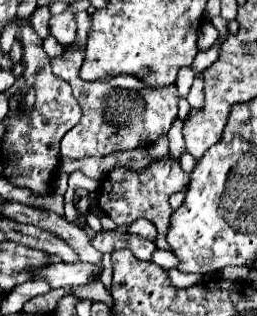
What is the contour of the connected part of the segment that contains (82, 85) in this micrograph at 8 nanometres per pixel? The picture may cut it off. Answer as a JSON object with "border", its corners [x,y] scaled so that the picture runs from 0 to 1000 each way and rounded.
{"border":[[[288,155],[257,161],[241,180],[202,187],[210,237],[272,263],[280,294],[296,294],[296,320],[319,345],[311,389],[288,408],[272,408],[241,440],[241,497],[405,497],[436,478],[591,459],[623,440],[623,427],[654,421],[693,358],[693,288],[677,269],[638,282],[576,282],[545,250],[514,237],[459,237],[335,263],[304,237],[319,193],[327,161]]]}

